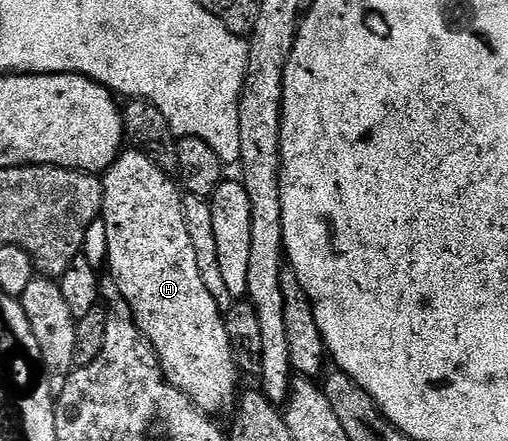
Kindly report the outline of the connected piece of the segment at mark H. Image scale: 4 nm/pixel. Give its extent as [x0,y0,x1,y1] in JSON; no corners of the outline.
[100,150,240,414]

